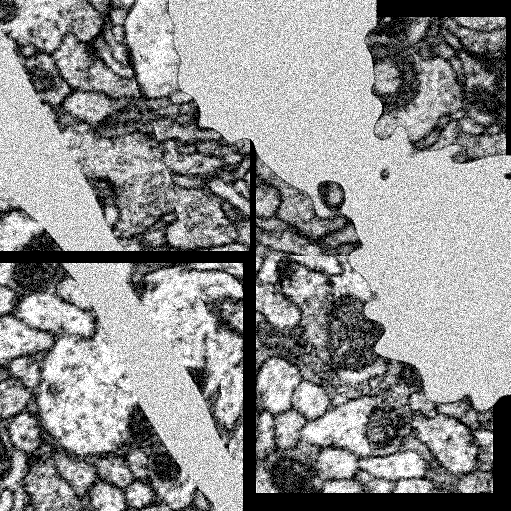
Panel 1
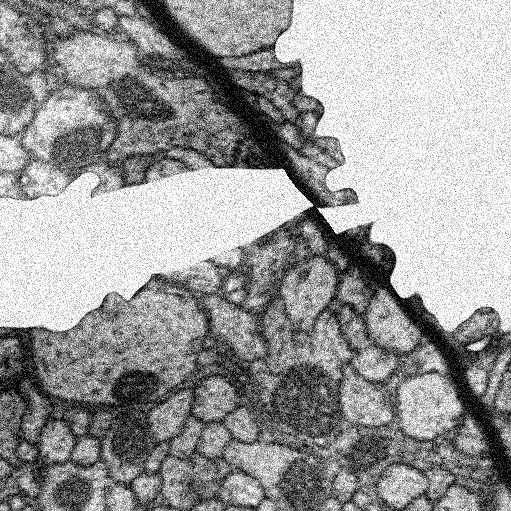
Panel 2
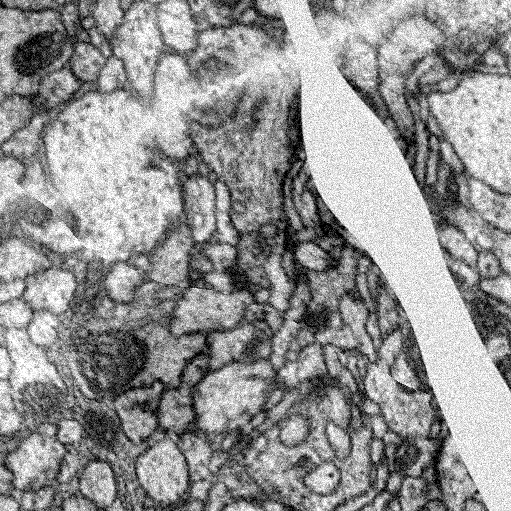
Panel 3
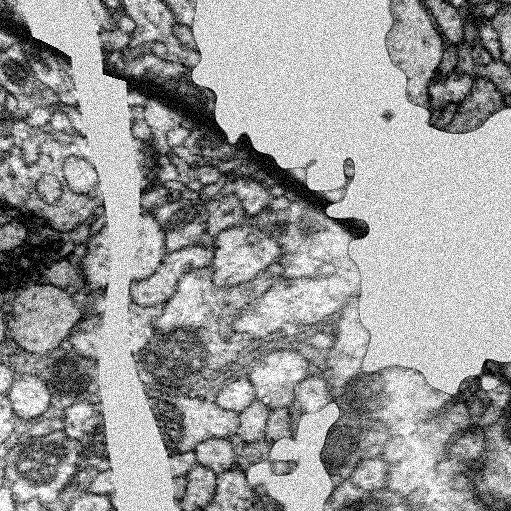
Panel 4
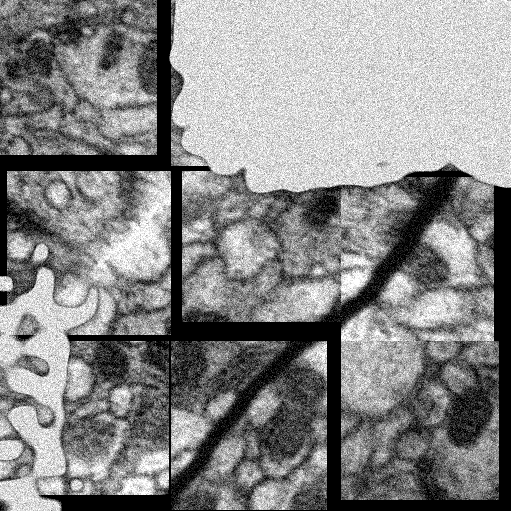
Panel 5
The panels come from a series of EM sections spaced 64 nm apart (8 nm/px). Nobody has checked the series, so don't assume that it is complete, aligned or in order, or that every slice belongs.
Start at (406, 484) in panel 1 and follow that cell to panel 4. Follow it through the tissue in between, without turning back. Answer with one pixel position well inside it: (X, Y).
(86, 509)

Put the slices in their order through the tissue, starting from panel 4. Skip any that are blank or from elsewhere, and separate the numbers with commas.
4, 5, 2, 3, 1

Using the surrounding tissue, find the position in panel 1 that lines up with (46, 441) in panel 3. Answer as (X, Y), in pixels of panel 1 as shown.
(432, 430)

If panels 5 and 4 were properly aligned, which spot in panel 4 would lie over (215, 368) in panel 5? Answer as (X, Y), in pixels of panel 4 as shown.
(222, 360)

